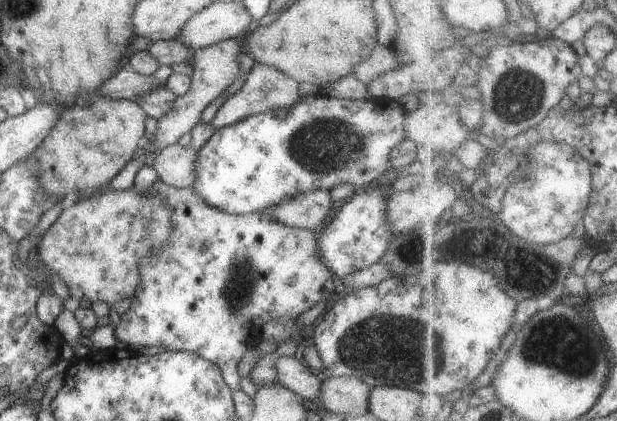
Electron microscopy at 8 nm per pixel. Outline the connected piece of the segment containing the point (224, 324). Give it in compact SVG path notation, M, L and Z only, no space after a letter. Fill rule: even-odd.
M161 180L156 181L154 186L156 193L162 197L162 207L170 209L170 221L174 223L174 232L171 236L170 245L164 247L164 249L156 249L156 253L152 253L152 257L144 257L140 263L140 285L134 293L132 305L130 309L127 309L126 313L120 315L120 323L114 329L114 335L116 339L120 339L126 343L126 346L142 346L142 347L166 347L167 351L178 351L192 353L201 356L203 359L214 363L221 372L224 382L234 391L240 390L241 377L238 374L238 364L240 363L248 344L252 341L252 333L258 331L263 324L268 321L278 321L278 319L294 319L300 314L308 311L312 306L317 305L319 302L326 302L332 298L332 291L335 289L334 281L332 278L333 273L328 270L328 267L320 261L318 257L318 237L316 232L308 229L300 229L298 227L286 227L282 223L278 223L272 215L268 213L250 213L244 215L230 215L230 213L224 213L208 203L204 203L204 199L200 199L196 195L196 191L192 188L174 188L163 183ZM174 255L180 255L180 263L178 261L168 261L168 257L174 257Z

